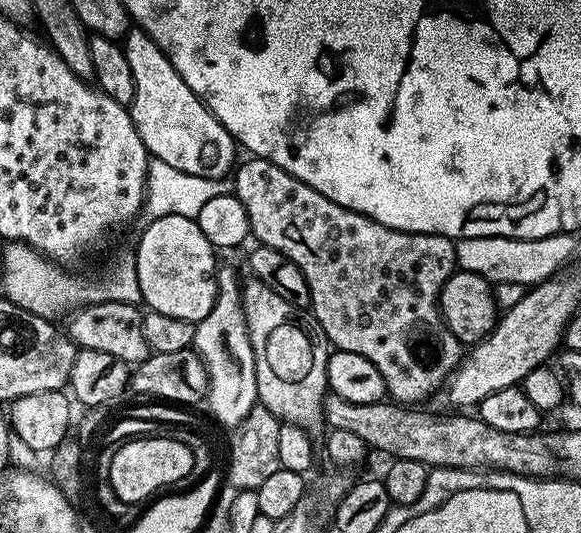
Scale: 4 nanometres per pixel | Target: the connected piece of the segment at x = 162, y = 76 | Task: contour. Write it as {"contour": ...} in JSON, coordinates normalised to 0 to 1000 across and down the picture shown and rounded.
{"contour":[[[222,54],[210,73],[224,137],[231,143],[231,188],[224,201],[227,229],[256,291],[286,300],[293,315],[334,330],[387,336],[408,310],[410,268],[399,250],[382,235],[344,182],[306,143],[299,120],[265,83],[250,56]]]}

